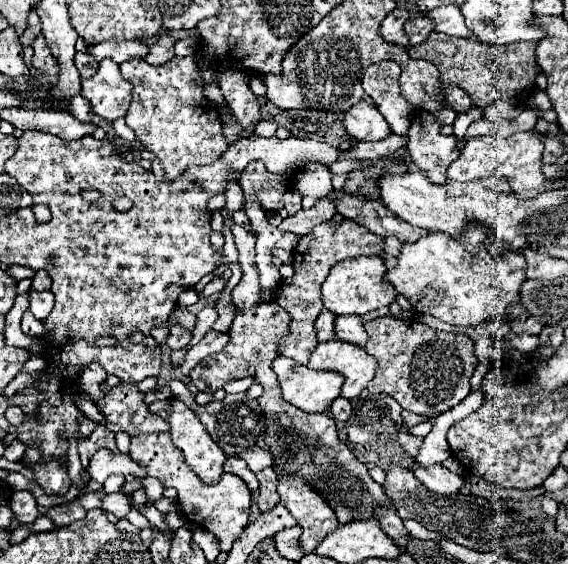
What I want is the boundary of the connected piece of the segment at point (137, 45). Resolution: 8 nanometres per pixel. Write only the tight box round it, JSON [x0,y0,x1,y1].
[88,40,148,64]

